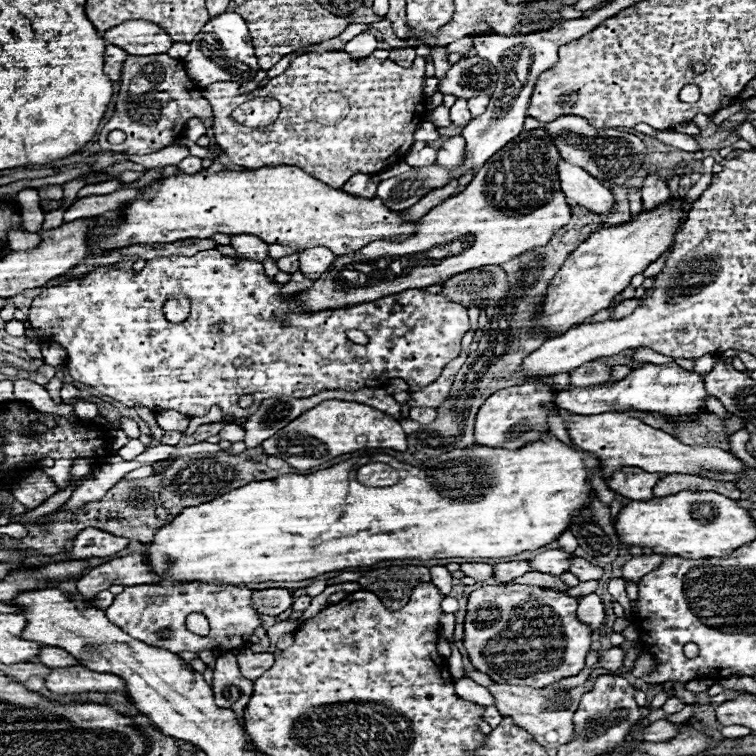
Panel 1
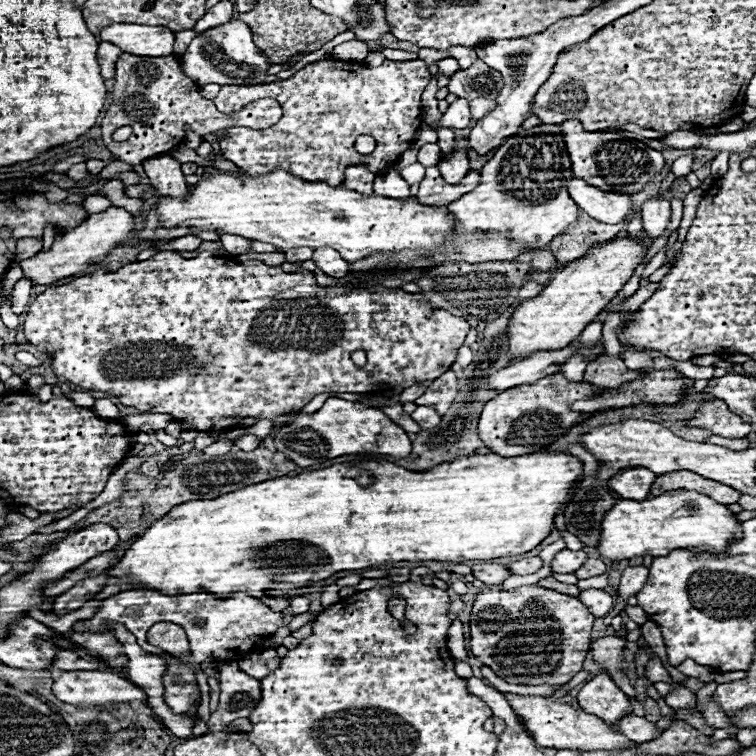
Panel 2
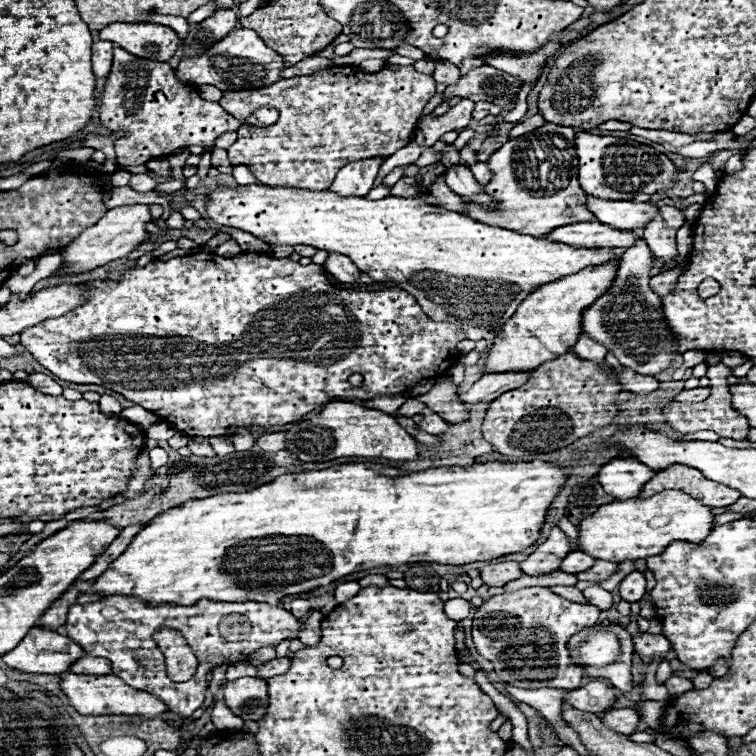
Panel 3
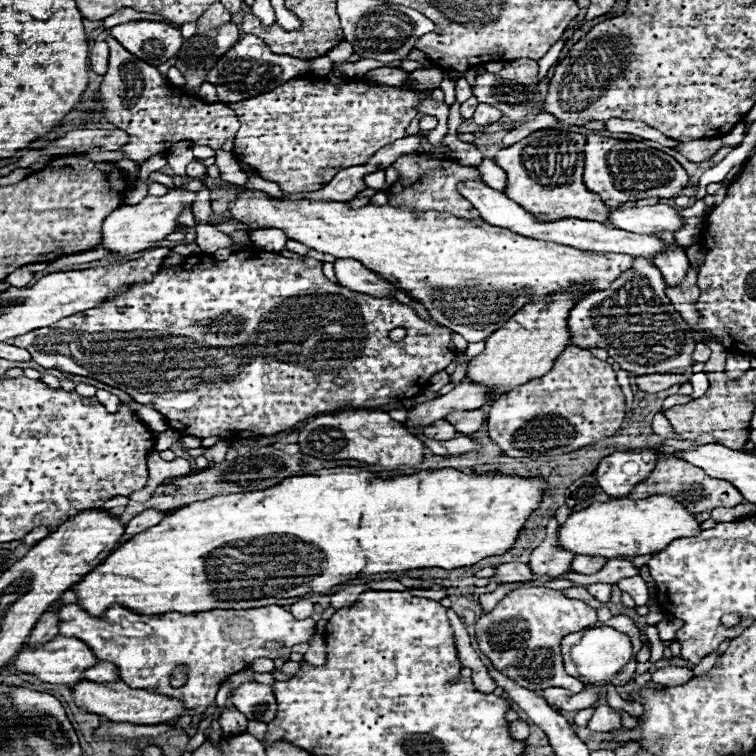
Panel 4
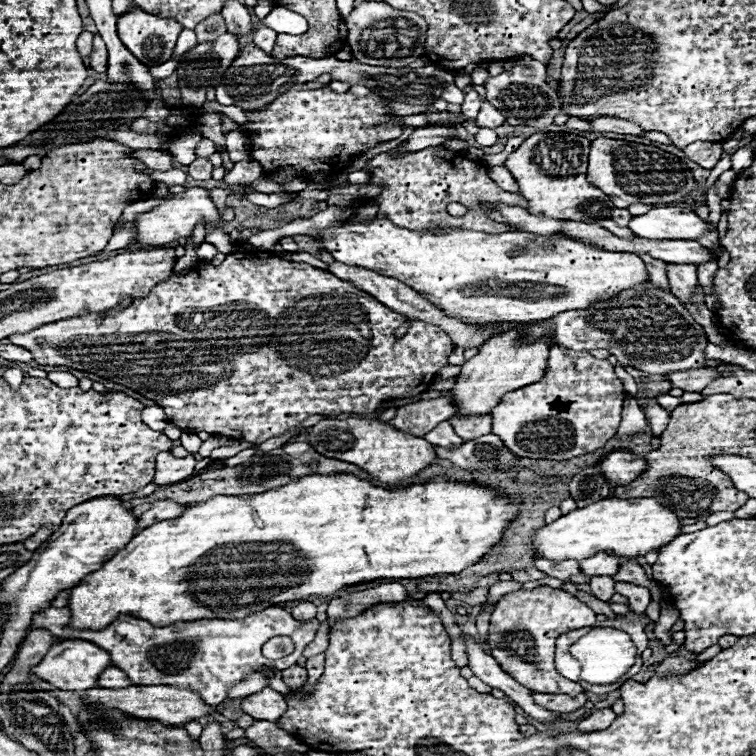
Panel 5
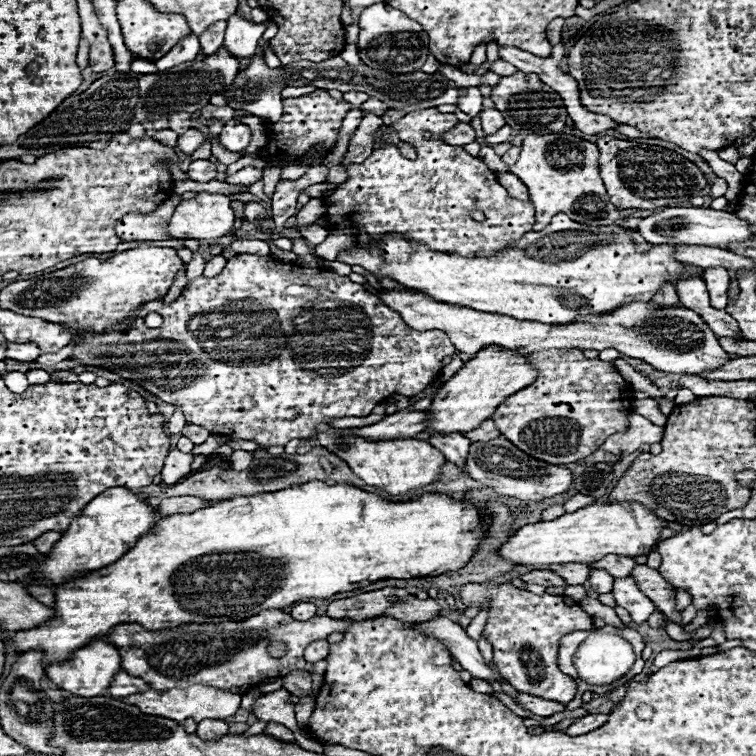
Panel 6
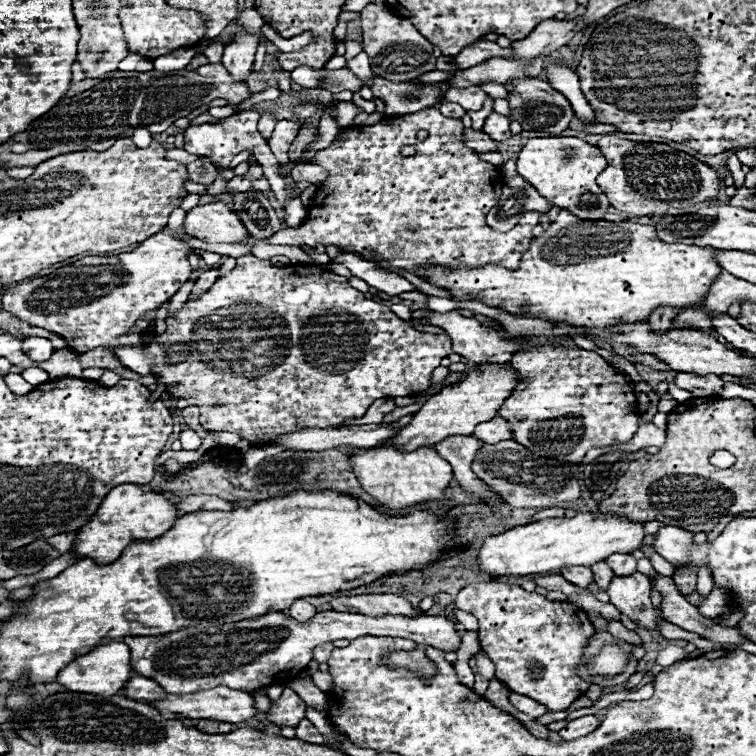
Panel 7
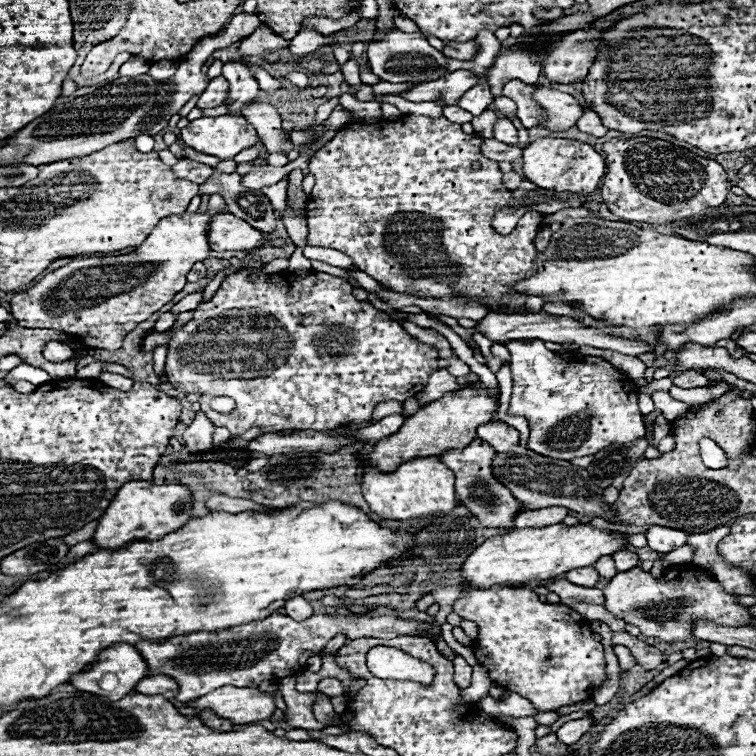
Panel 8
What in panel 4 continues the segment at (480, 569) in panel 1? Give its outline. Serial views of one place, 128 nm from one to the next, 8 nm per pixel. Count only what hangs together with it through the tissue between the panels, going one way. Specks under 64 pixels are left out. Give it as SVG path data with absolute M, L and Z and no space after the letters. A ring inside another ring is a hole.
M504 562L496 566L496 574L490 578L488 586L500 586L500 584L508 584L508 582L528 582L534 580L536 576L530 572L528 564L522 562Z

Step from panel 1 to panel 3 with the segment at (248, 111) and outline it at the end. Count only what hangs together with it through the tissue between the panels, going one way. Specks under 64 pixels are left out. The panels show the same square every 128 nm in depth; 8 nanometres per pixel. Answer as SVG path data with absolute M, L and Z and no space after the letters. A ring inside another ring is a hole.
M118 46L114 48L112 72L102 92L100 122L110 132L128 130L126 138L114 142L120 166L146 164L156 156L166 156L194 144L214 148L220 134L242 126L242 122L224 112L218 102L202 100L192 84L180 82L170 64L130 56ZM262 106L258 110L254 110L254 114L250 114L250 118L246 118L246 124L254 124L254 126L266 126L266 124L274 124L278 120L278 112L272 106Z

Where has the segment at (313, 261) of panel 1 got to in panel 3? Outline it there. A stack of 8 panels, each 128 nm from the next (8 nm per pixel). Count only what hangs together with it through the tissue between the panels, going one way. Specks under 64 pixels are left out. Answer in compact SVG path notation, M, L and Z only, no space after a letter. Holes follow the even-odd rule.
M336 252L328 254L328 258L324 262L324 270L330 272L340 282L354 282L360 276L360 272L358 272L358 268L354 268L352 260L342 254L336 254Z

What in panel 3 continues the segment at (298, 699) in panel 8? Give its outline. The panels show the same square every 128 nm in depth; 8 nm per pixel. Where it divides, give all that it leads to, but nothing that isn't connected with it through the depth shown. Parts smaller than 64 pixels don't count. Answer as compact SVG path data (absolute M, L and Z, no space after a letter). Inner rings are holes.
M244 676L224 684L224 702L242 720L260 720L268 704L268 688L262 678Z

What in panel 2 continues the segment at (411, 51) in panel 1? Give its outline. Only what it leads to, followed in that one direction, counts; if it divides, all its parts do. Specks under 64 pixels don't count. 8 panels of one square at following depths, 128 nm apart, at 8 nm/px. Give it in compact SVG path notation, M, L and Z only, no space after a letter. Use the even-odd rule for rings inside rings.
M383 48L378 52L382 53L386 59L392 61L407 61L418 58L418 53L411 53L404 50L394 50L390 48Z

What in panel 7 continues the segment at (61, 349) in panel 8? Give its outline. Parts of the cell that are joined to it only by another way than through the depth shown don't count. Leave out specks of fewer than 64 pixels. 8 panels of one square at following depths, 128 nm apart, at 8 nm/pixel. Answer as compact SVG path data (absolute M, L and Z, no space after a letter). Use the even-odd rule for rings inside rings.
M26 338L22 342L22 352L30 358L30 360L36 360L36 362L44 362L52 356L52 344L50 340L46 338Z

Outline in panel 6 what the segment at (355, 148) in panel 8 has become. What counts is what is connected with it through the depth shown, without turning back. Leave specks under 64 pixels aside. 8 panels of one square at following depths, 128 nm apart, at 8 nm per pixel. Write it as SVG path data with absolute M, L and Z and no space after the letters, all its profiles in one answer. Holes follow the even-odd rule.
M418 110L406 114L398 122L390 124L398 132L400 142L412 144L418 158L408 160L400 154L398 146L380 146L378 140L388 128L382 126L374 134L374 152L362 164L348 166L348 180L324 200L326 224L336 228L362 228L368 236L382 236L386 232L404 234L414 242L422 242L428 248L454 252L460 256L494 256L502 252L506 244L516 242L534 224L532 202L510 198L510 194L496 182L496 174L480 160L464 152L462 146L450 146L440 140L446 128L458 124L454 114L442 114L438 110ZM424 132L432 132L432 140L424 140ZM478 208L486 214L484 222L470 218L470 210Z

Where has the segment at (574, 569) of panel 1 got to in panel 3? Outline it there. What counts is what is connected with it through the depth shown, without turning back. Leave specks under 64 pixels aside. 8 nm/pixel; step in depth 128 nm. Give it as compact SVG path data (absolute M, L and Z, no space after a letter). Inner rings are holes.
M596 560L588 570L578 572L578 580L606 580L608 576L612 576L616 572L618 564L614 562L606 562L606 560Z

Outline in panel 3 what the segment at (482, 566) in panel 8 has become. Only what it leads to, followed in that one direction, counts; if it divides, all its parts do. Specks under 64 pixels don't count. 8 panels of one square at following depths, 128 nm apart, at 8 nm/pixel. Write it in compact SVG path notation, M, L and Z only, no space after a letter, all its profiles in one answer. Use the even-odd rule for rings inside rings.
M664 490L650 498L614 500L604 504L592 516L584 518L578 528L578 548L598 560L622 562L662 554L674 540L698 544L714 530L712 510L682 490Z

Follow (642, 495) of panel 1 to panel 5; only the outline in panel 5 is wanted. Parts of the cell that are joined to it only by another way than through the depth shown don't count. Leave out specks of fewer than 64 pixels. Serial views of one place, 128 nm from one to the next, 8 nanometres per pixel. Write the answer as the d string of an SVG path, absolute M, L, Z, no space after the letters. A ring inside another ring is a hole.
M616 450L610 452L602 462L600 462L600 472L608 480L610 486L624 486L636 480L642 472L646 470L646 458L626 452L626 450Z

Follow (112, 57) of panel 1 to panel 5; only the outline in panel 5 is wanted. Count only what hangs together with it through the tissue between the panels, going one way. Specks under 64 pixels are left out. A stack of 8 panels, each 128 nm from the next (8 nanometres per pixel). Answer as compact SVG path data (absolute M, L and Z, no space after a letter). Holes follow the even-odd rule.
M98 34L94 36L94 48L90 54L90 68L94 72L106 72L106 46Z

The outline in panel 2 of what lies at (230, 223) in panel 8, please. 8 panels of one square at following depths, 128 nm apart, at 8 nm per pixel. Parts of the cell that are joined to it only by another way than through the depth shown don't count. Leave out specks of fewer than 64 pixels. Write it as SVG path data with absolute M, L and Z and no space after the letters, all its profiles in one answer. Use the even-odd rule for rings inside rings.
M110 206L106 212L90 214L76 228L58 232L50 250L38 252L36 256L32 256L28 260L20 260L20 268L24 272L24 278L28 278L32 284L38 284L38 286L54 284L56 280L74 276L78 272L86 272L92 264L98 264L112 248L124 244L126 238L132 234L132 230L134 230L132 214L126 212L124 208Z

